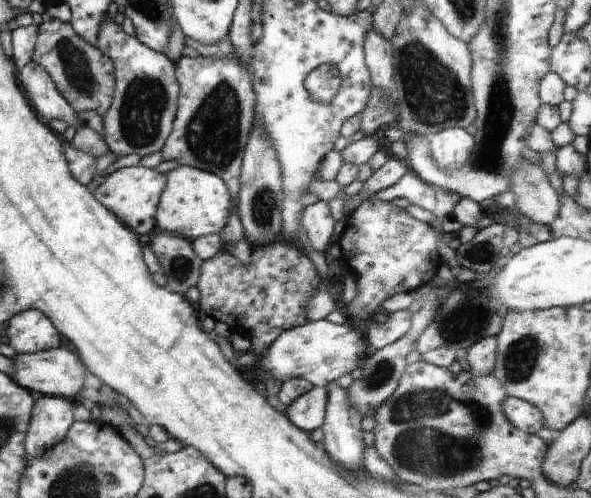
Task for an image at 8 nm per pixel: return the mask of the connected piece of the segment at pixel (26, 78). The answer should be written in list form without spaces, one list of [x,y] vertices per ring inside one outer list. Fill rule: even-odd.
[[[28,62],[24,68],[18,70],[17,76],[32,108],[43,120],[64,120],[68,126],[76,129],[84,125],[80,124],[78,113],[64,100],[50,74],[40,64]]]

